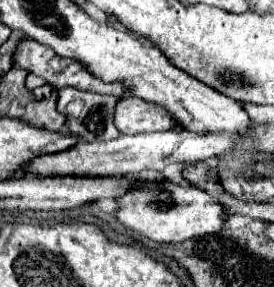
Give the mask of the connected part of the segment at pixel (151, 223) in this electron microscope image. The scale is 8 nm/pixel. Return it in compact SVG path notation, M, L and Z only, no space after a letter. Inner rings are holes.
M155 182L147 184L147 188L131 190L129 194L119 198L119 210L115 212L117 220L139 234L155 242L183 242L195 236L217 234L223 230L227 220L225 206L211 198L205 190L195 186L179 186L173 182Z

